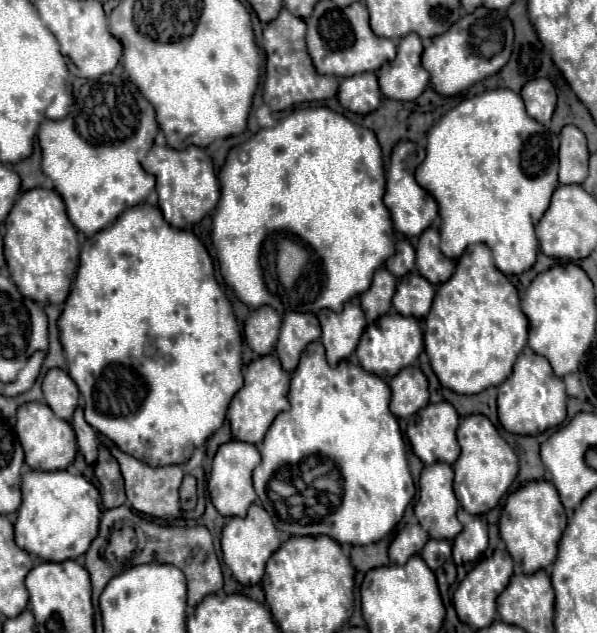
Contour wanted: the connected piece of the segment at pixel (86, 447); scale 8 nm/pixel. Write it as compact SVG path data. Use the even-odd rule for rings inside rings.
M82 407L76 409L74 413L74 419L72 419L72 427L76 431L76 437L78 437L78 447L80 447L80 453L84 455L86 463L94 465L96 459L98 459L98 445L96 445L96 431L86 423L84 419L84 411Z

